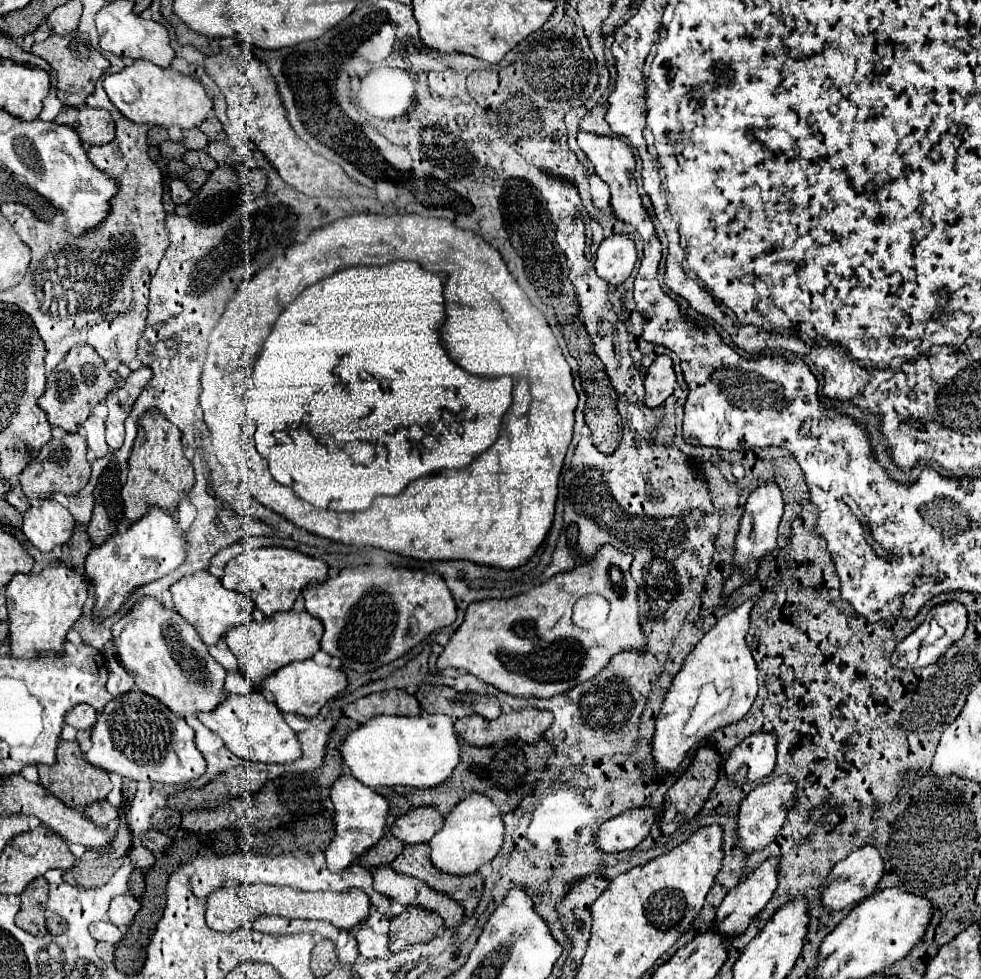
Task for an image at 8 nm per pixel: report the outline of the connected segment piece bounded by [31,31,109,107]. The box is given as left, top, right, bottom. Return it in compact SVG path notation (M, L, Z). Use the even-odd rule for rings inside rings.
M73 31L69 35L51 35L41 43L35 43L31 47L31 53L45 59L55 71L57 71L57 97L63 105L79 107L85 103L85 99L95 91L97 79L109 69L109 61L91 47L89 37L85 33Z

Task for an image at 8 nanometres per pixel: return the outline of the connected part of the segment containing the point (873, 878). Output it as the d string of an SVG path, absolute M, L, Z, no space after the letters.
M867 845L867 847L861 847L861 849L853 851L851 855L847 855L843 861L839 861L831 869L831 873L827 875L827 879L821 887L825 909L839 911L843 907L851 907L851 905L861 903L865 897L869 897L875 891L875 887L877 887L879 879L883 877L883 873L885 873L885 863L883 863L881 853L875 847Z

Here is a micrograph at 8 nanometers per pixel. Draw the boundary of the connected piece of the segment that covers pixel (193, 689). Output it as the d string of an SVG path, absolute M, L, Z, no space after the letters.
M143 597L131 609L131 613L127 613L121 621L113 625L113 645L117 659L131 673L137 689L161 701L165 707L173 709L173 713L177 713L181 719L185 719L187 715L213 711L227 697L227 691L223 687L227 671L209 655L207 645L201 641L193 625L189 625L177 611L165 609L153 597Z

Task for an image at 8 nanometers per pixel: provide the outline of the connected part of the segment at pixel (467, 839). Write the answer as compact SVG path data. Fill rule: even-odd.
M471 793L467 795L447 817L443 829L429 841L431 847L431 863L449 875L473 875L479 871L483 863L493 861L503 845L503 821L497 807L491 803L489 797Z

